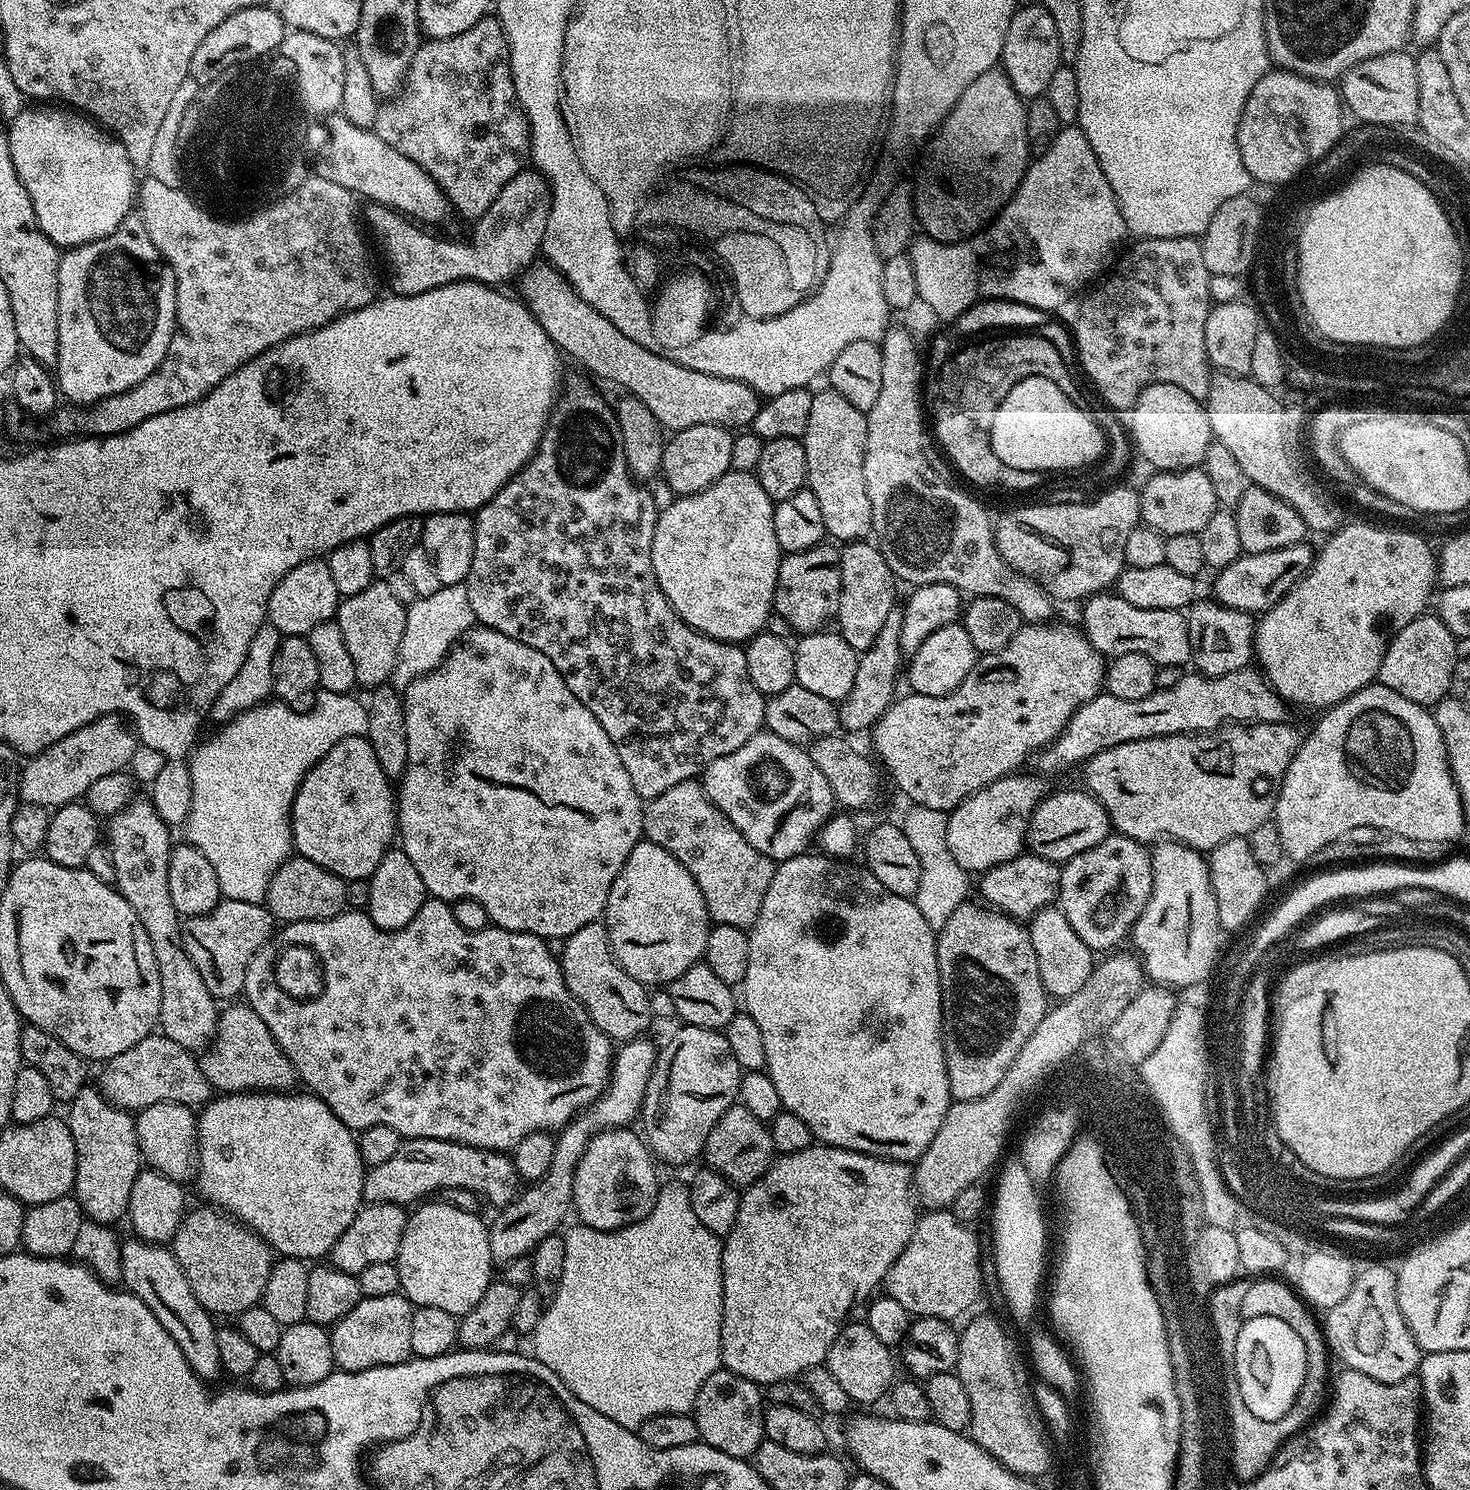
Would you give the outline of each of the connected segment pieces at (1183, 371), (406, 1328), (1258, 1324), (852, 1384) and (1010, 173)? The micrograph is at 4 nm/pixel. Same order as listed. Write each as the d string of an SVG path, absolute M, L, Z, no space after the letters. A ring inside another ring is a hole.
M1183 236L1153 240L1140 238L1135 243L1124 265L1080 304L1074 327L1079 367L1084 367L1085 374L1092 379L1093 386L1112 410L1131 409L1142 390L1151 384L1173 384L1198 401L1207 401L1214 379L1206 350L1206 318L1213 305L1210 298L1212 273L1206 270L1200 240Z
M403 1294L386 1298L363 1297L337 1324L331 1325L332 1353L336 1368L345 1372L361 1372L374 1366L400 1364L412 1356L410 1318L414 1305Z
M1250 1318L1238 1330L1234 1348L1238 1390L1248 1410L1263 1420L1277 1420L1290 1410L1308 1369L1302 1338L1282 1318Z
M849 1322L834 1338L834 1342L828 1351L826 1366L834 1379L846 1390L849 1401L856 1404L876 1404L887 1397L897 1375L896 1368L892 1365L893 1349L881 1342L867 1324L863 1322ZM893 1375L893 1376L892 1376Z
M1003 67L986 70L986 74L981 74L969 86L966 94L958 98L948 117L941 122L935 140L938 147L944 148L944 172L940 168L929 170L928 181L918 188L915 197L916 215L919 227L933 240L955 242L981 231L996 213L1003 210L1009 198L1018 190L1030 163L1026 100L1018 94L1018 90L1014 90Z

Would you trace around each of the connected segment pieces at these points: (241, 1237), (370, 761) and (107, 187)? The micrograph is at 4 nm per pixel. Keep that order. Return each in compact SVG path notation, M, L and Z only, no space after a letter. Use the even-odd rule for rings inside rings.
M200 1206L185 1211L182 1222L174 1234L170 1245L174 1258L178 1258L178 1266L182 1266L182 1274L186 1274L186 1282L190 1282L190 1290L194 1290L194 1298L202 1302L202 1306L213 1317L239 1317L240 1313L257 1307L263 1301L266 1281L270 1279L270 1270L274 1263L274 1253L264 1239L234 1216L215 1206Z
M355 736L339 740L328 753L316 763L312 769L305 774L300 783L300 789L296 792L296 797L292 803L292 846L299 855L305 856L310 862L318 862L326 870L338 874L347 882L349 880L368 880L378 870L378 862L393 847L398 836L398 825L396 823L396 800L394 799L394 788L390 785L390 777L378 766L378 758L374 758L374 750L370 746L367 736Z
M64 106L32 107L36 108L21 107L11 117L7 129L10 158L14 158L14 170L18 170L18 178L22 178L26 194L30 194L30 202L34 202L38 226L61 250L114 234L116 227L133 211L138 196L138 170L130 162L130 154L126 154L126 146L97 121L79 111Z

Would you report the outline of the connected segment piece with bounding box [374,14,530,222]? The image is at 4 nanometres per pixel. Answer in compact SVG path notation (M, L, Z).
M489 14L478 22L474 22L474 26L470 26L470 30L462 30L462 34L454 34L450 38L441 40L425 39L410 62L403 88L387 102L381 103L376 114L374 131L378 138L382 138L382 142L394 146L394 150L398 150L398 154L406 154L406 158L410 158L410 162L418 162L418 166L422 166L422 170L426 170L436 179L440 184L440 189L448 195L448 203L454 209L455 215L457 212L458 215L465 216L469 222L475 222L482 214L486 214L486 210L490 210L490 202L494 202L494 198L498 198L498 194L502 194L502 186L506 186L506 182L510 182L510 178L514 178L514 174L525 171L526 161L530 156L528 118L525 116L523 108L520 107L520 99L516 97L512 71L508 65L508 43L499 19L495 15Z

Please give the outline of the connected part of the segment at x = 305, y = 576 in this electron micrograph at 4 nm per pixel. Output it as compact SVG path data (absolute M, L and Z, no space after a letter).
M327 559L307 560L294 566L294 570L290 570L290 574L286 574L286 578L282 578L278 586L274 586L268 599L266 620L275 626L283 637L307 637L308 632L314 630L314 626L335 617L341 599L338 586L334 586L334 577L330 574Z

